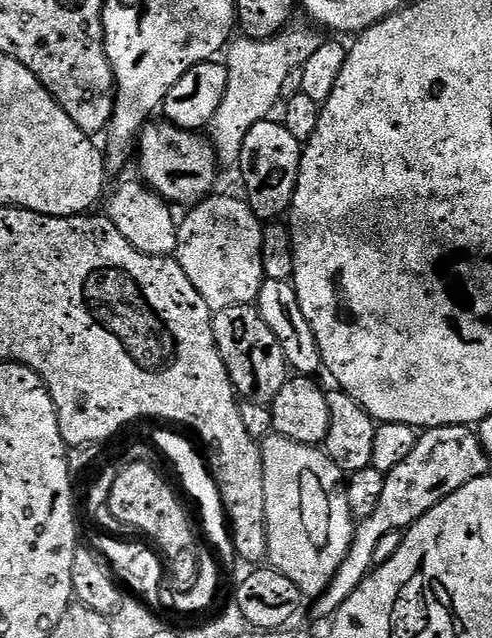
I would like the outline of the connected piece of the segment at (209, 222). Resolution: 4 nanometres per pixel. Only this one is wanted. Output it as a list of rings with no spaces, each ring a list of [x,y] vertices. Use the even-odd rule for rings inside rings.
[[[210,194],[192,208],[193,211],[184,220],[180,220],[177,228],[177,250],[175,258],[177,264],[187,273],[187,281],[195,285],[199,297],[207,301],[209,310],[231,309],[231,305],[252,304],[256,300],[259,289],[265,284],[265,270],[263,269],[263,230],[262,220],[249,208],[244,198],[236,199],[233,195]]]

